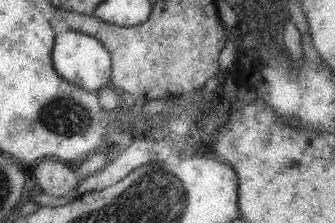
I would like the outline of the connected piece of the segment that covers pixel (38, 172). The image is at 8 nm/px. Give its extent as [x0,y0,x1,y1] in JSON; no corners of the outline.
[33,158,80,197]

